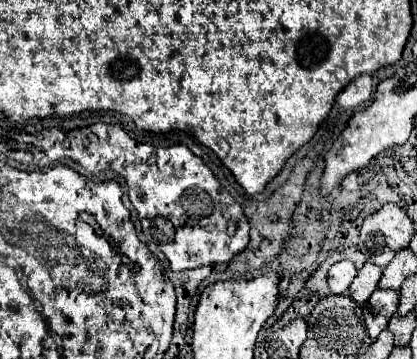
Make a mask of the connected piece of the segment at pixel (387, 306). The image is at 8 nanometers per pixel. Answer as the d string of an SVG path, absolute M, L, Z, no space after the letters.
M375 289L367 303L363 303L363 323L367 323L367 333L375 339L387 327L391 315L397 313L399 295L391 289Z

